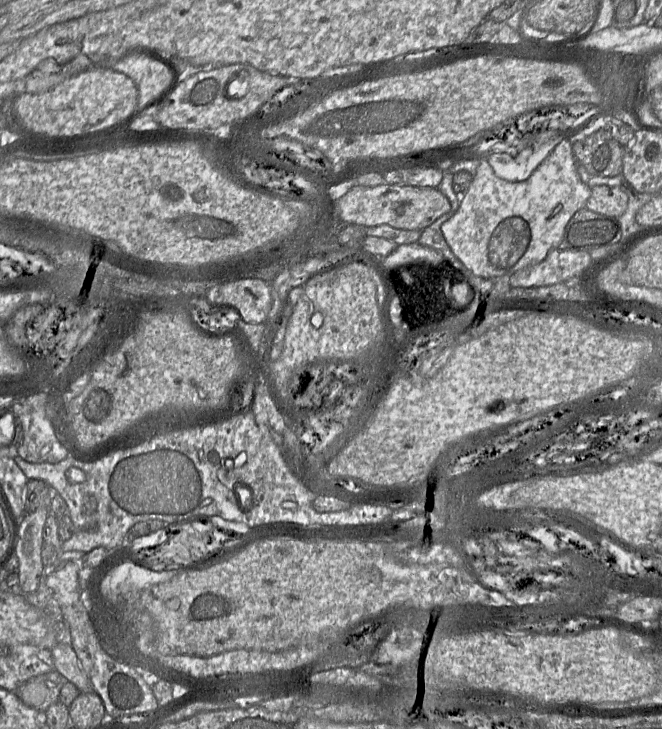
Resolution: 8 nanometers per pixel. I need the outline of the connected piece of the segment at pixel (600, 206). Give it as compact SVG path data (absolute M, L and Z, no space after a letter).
M599 185L591 188L591 196L585 208L608 217L619 217L626 211L627 206L628 196L625 192L616 187Z

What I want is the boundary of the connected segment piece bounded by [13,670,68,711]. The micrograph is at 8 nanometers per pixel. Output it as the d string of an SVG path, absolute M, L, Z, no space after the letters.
M53 670L30 678L13 693L25 705L46 711L50 705L59 701L60 690L67 681L61 673Z

